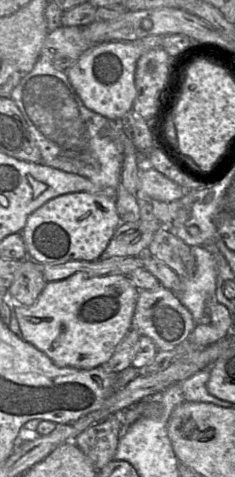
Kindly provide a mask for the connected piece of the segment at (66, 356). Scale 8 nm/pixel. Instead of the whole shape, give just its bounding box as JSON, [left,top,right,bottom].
[16,272,139,370]

